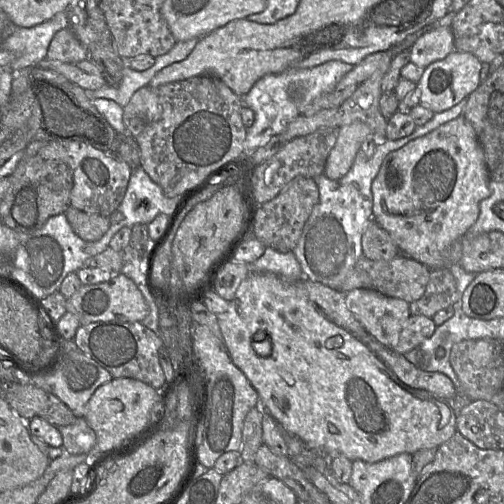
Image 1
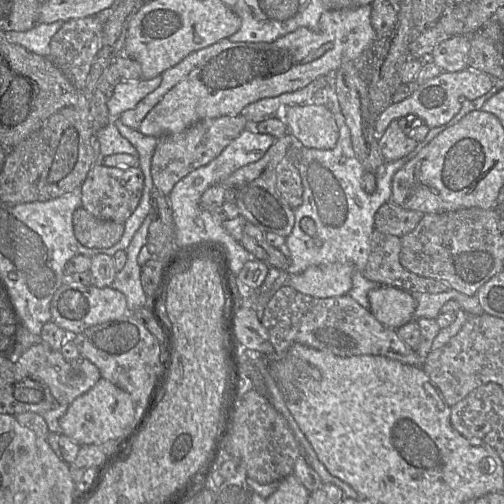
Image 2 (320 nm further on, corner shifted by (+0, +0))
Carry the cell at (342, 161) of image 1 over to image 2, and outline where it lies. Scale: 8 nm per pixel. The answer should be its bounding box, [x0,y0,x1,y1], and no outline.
[376,68,493,140]

